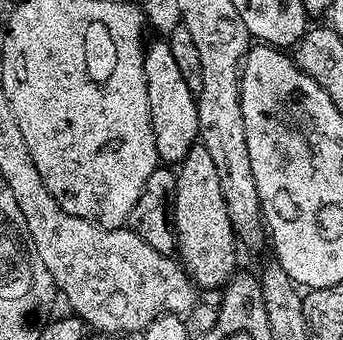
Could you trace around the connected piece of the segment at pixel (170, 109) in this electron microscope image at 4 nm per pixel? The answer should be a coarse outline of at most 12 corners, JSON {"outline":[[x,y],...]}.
{"outline":[[163,38],[145,46],[157,160],[178,165],[200,137],[196,92]]}

